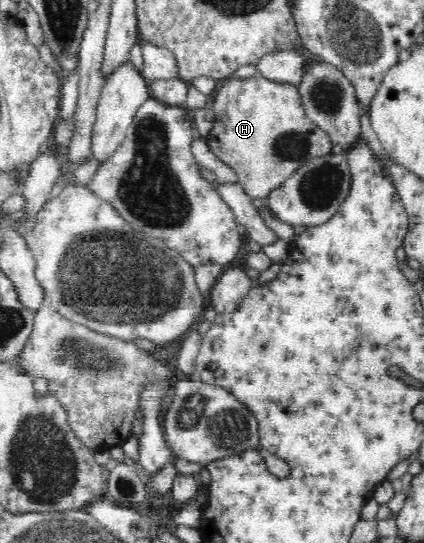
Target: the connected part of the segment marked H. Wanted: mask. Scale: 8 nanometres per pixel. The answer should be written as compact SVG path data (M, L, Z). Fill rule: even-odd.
M256 75L242 80L230 77L211 96L210 108L215 119L206 137L207 145L220 161L236 172L240 186L252 199L266 200L267 194L300 166L331 154L333 144L330 137L306 118L299 100L296 86L276 85Z

